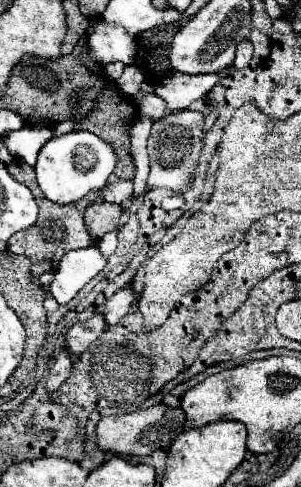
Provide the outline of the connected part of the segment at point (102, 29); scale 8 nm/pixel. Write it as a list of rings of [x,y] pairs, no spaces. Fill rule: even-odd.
[[[96,18],[88,32],[88,50],[90,56],[102,66],[112,62],[132,64],[136,56],[136,38],[122,26]]]

